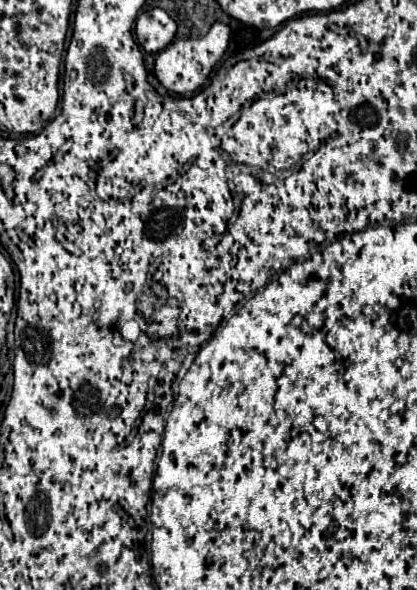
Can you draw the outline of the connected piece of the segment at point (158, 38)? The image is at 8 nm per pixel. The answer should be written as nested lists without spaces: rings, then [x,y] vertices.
[[[159,7],[141,13],[135,21],[137,43],[147,53],[159,53],[165,49],[173,41],[175,31],[177,29],[173,29],[173,19]]]

